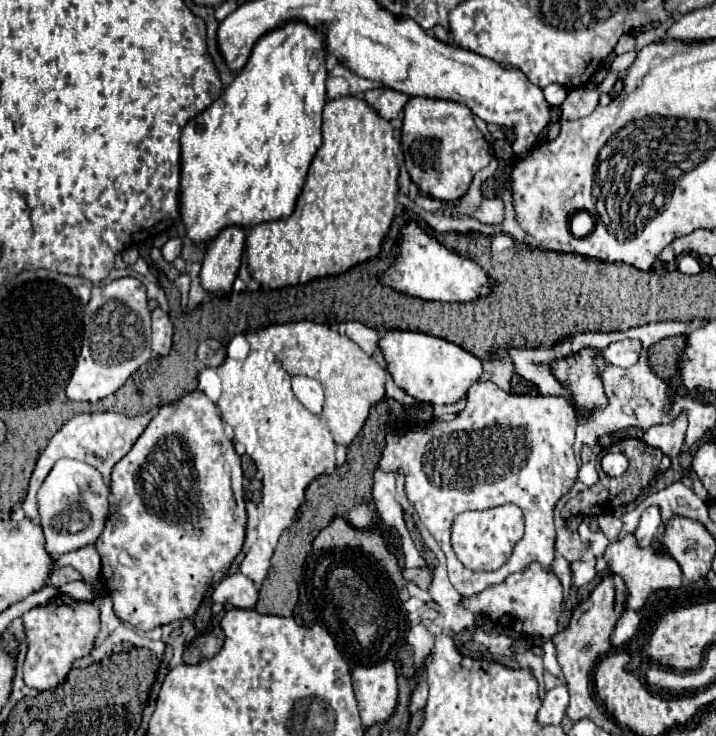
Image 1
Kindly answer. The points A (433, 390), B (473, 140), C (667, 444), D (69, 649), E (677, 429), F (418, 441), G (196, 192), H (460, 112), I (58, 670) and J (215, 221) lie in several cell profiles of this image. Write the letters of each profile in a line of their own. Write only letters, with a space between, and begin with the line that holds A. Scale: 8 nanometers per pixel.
A
B H
C E
D I
F
G J

